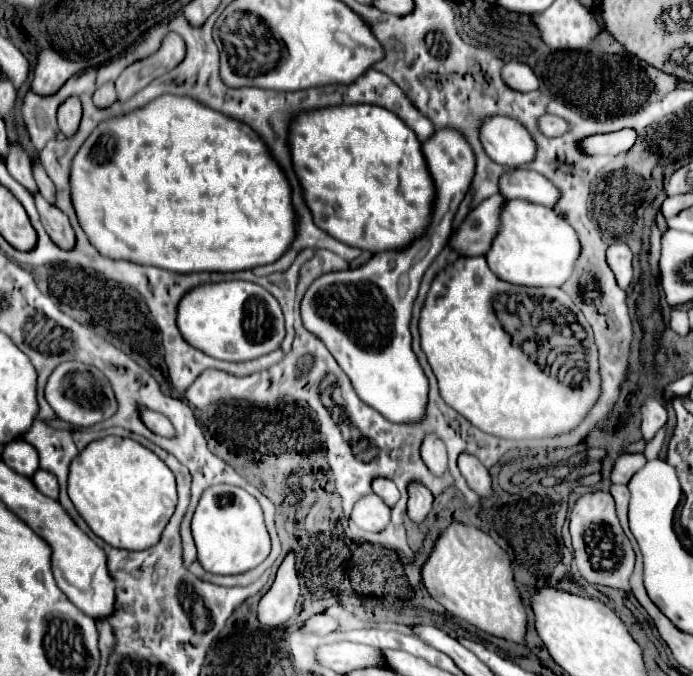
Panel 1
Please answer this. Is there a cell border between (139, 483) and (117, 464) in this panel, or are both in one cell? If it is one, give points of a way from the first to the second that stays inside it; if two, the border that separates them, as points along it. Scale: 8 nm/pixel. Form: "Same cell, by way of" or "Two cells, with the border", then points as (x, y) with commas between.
Same cell, by way of (130, 472)

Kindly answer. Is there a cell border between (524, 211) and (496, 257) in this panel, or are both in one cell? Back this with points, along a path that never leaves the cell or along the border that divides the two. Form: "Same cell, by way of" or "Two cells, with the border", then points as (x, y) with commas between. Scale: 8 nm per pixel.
Same cell, by way of (501, 253)

